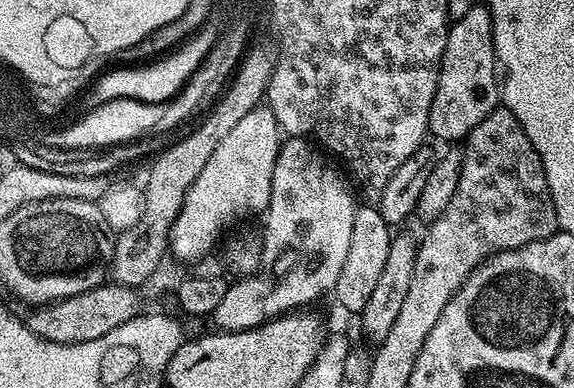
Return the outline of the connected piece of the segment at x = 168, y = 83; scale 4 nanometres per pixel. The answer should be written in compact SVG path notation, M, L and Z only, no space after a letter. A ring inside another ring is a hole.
M206 26L201 27L198 32L200 33L198 46L194 46L192 52L190 52L190 48L188 48L188 54L186 54L186 52L180 54L174 62L162 56L143 66L117 66L118 68L106 73L100 80L95 82L88 96L90 102L88 104L91 107L97 107L102 103L116 100L136 100L152 104L162 104L166 102L166 99L168 99L168 101L173 99L185 83L189 81L191 75L198 69L198 67L194 65L194 62L192 62L192 64L186 64L186 60L196 58L196 60L203 61L212 47L221 38L219 32L214 32Z

